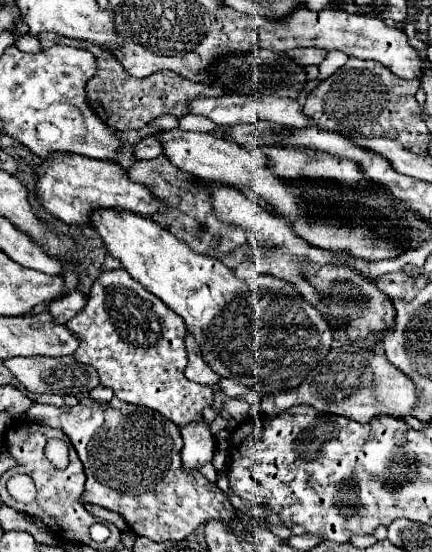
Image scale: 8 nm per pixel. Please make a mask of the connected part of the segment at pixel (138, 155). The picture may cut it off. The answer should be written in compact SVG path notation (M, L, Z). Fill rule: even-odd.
M145 137L145 139L141 139L141 141L133 147L133 153L135 153L135 159L155 159L155 157L159 157L163 151L161 151L161 143L159 143L159 141L155 143L153 137Z

